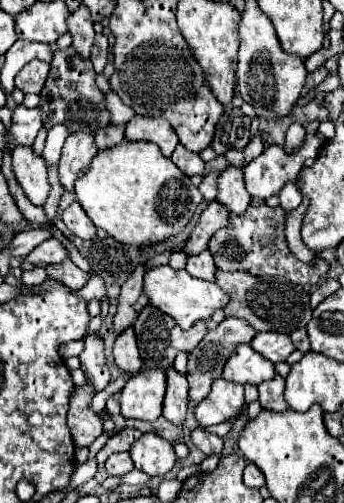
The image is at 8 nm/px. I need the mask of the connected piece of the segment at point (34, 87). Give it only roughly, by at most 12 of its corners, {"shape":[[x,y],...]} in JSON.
{"shape":[[30,60],[16,76],[24,94],[40,94],[50,64]]}

